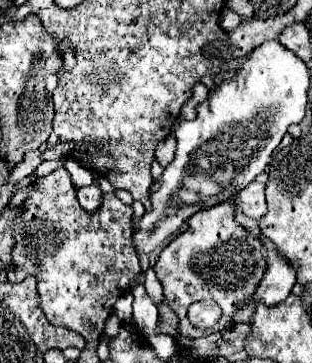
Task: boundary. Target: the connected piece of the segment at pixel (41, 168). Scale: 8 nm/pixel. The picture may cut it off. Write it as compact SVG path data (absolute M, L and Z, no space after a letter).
M71 154L57 160L57 161L43 161L37 168L36 171L34 171L34 175L36 177L42 177L50 174L55 169L62 167L64 165L64 162L68 159L74 159Z

